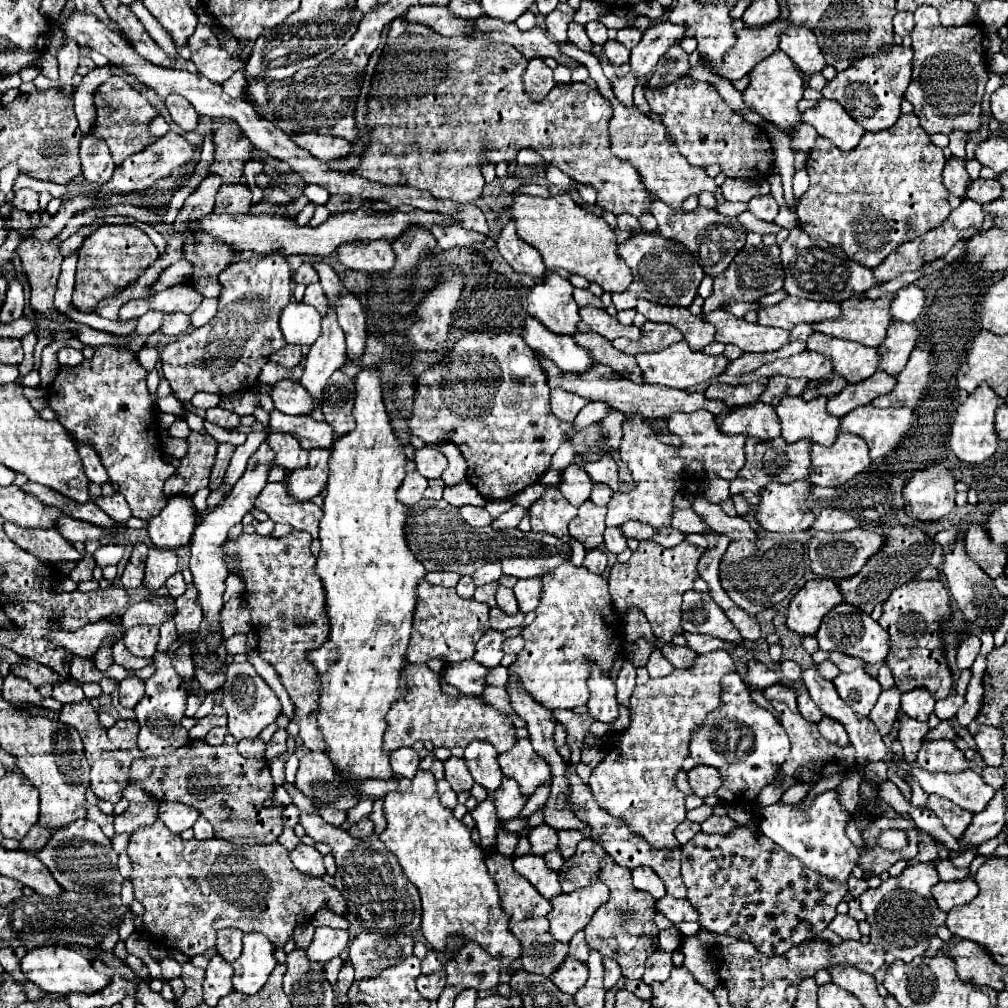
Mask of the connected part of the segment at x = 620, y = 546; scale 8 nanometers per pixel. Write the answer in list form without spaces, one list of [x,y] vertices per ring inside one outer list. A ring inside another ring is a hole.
[[[606,529],[606,533],[604,533],[604,547],[606,547],[606,551],[610,551],[610,553],[614,553],[614,555],[618,555],[618,553],[622,553],[628,545],[626,545],[626,537],[622,535],[622,531],[620,529]]]

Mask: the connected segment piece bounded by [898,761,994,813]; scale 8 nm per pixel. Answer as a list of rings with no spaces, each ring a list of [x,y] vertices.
[[[904,761],[898,767],[898,775],[904,777],[906,773],[910,773],[918,779],[918,783],[922,785],[922,789],[926,793],[936,793],[944,799],[954,801],[956,805],[972,811],[972,813],[980,813],[988,801],[994,797],[994,789],[972,769],[962,771],[962,773],[954,773],[954,775],[946,775],[946,773],[926,773],[924,769],[920,769],[918,765],[906,765]]]

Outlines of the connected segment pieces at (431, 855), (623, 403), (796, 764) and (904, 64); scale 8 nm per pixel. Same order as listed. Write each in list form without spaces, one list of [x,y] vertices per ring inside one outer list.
[[[418,771],[410,787],[398,787],[384,797],[384,815],[388,827],[380,839],[398,857],[406,877],[418,887],[422,897],[422,933],[436,951],[446,949],[448,935],[464,935],[476,941],[490,955],[502,955],[498,995],[510,995],[508,965],[522,953],[520,941],[508,929],[508,917],[502,913],[498,889],[490,877],[484,851],[470,841],[470,829],[464,827],[444,807],[436,793],[432,773]]]
[[[542,355],[540,357],[540,363],[542,363],[542,369],[546,371],[548,375],[548,385],[550,389],[566,389],[566,391],[572,391],[572,393],[578,393],[582,397],[586,397],[588,401],[604,401],[608,403],[610,407],[622,411],[622,413],[642,413],[644,417],[658,417],[658,419],[668,419],[672,413],[692,413],[692,411],[698,411],[698,409],[706,409],[714,415],[718,413],[726,413],[726,405],[722,405],[722,401],[710,401],[702,391],[694,391],[694,393],[688,393],[688,391],[682,391],[682,389],[670,389],[670,387],[662,387],[662,385],[648,385],[648,383],[642,383],[642,385],[636,385],[632,381],[626,381],[622,375],[614,373],[608,365],[594,365],[590,371],[582,373],[582,375],[576,375],[576,373],[562,373],[552,361],[544,359]]]
[[[776,683],[776,685],[766,687],[762,693],[772,703],[772,707],[776,709],[776,713],[780,715],[780,723],[786,729],[786,733],[790,737],[790,743],[792,743],[790,755],[786,757],[786,761],[780,767],[778,775],[774,777],[772,785],[778,785],[778,783],[782,783],[786,779],[792,779],[796,783],[814,785],[822,777],[830,777],[830,775],[842,775],[842,777],[846,777],[848,773],[854,773],[858,769],[858,761],[854,757],[854,745],[844,745],[842,747],[838,743],[828,743],[828,741],[822,739],[822,735],[818,733],[818,729],[816,729],[814,723],[802,719],[802,715],[796,709],[796,691],[792,687]]]
[[[894,45],[890,53],[876,53],[874,57],[862,57],[846,71],[840,71],[832,81],[828,81],[822,95],[826,99],[838,101],[850,113],[850,117],[854,117],[854,121],[858,121],[866,131],[888,129],[900,117],[900,101],[904,97],[912,73],[910,61],[912,61],[912,49],[906,49],[902,45]]]

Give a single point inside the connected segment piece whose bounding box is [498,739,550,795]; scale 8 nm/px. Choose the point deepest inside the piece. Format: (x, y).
(522, 763)

